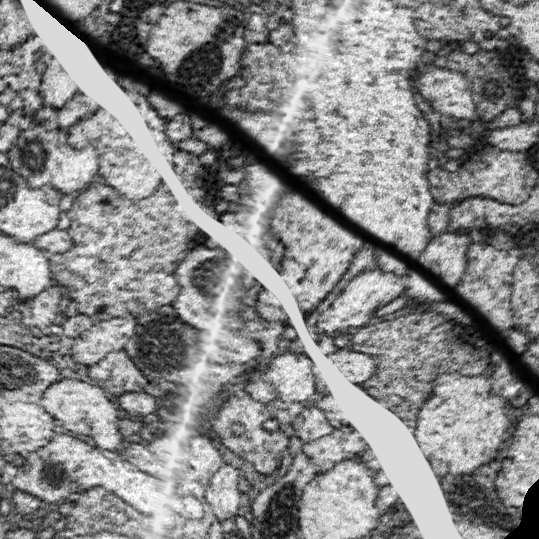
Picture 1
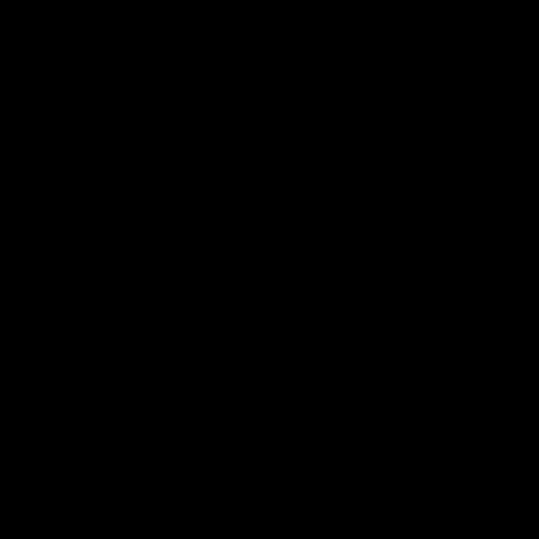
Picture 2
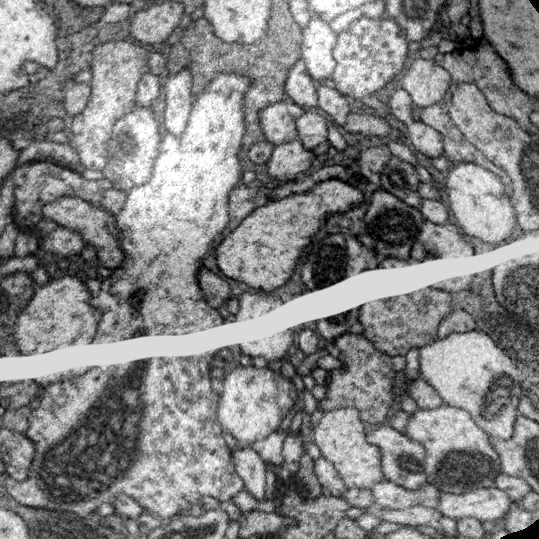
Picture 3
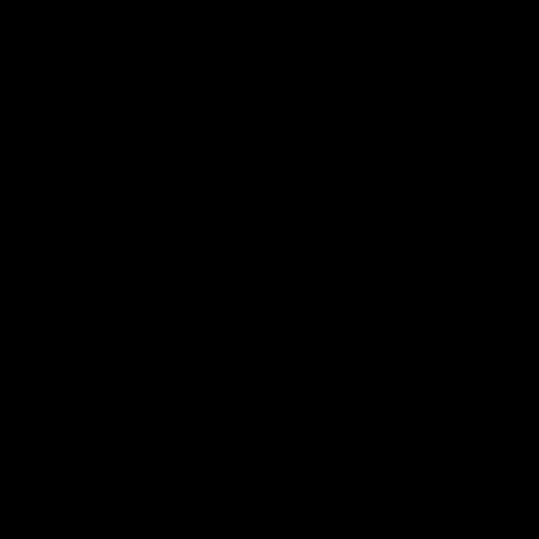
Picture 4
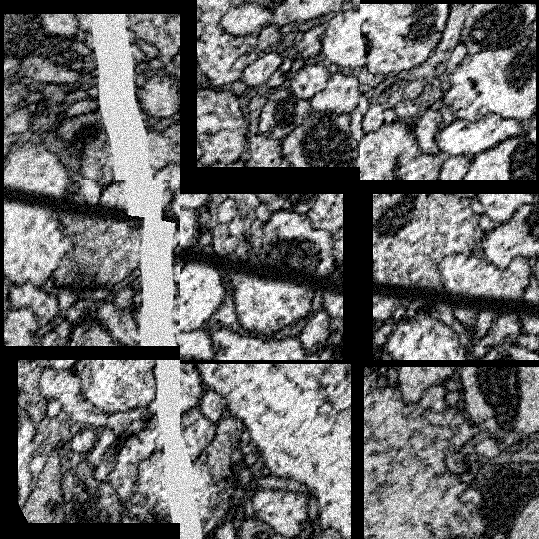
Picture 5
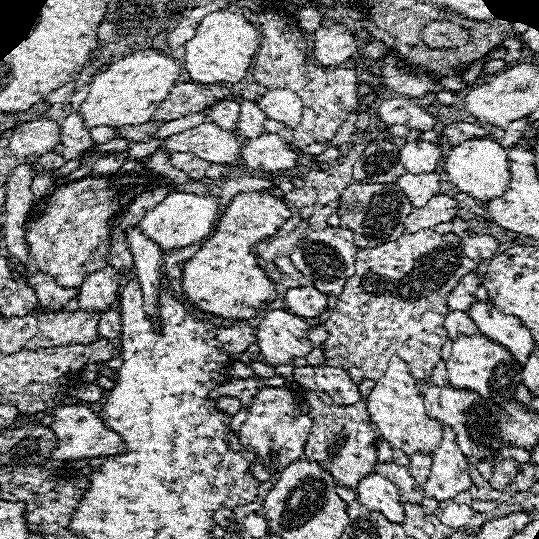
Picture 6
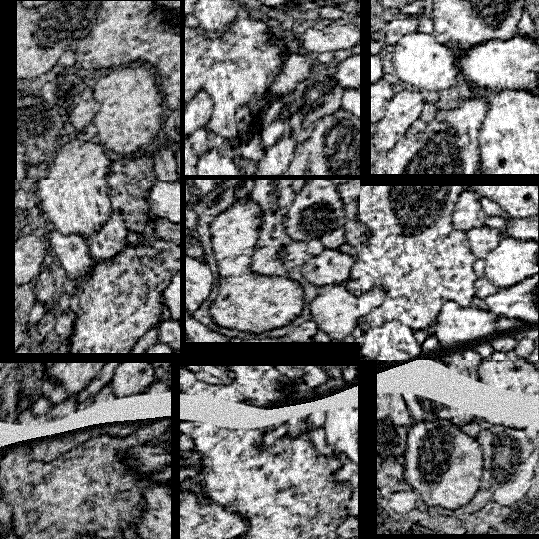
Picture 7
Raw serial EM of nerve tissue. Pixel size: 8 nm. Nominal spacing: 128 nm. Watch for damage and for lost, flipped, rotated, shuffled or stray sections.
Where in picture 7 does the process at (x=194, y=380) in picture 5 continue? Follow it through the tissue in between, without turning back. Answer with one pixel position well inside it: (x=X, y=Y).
(x=133, y=376)

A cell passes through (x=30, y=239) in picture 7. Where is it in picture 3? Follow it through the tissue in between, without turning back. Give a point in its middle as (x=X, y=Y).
(x=155, y=24)

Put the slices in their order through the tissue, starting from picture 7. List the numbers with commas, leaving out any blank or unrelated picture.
7, 6, 5, 1, 3

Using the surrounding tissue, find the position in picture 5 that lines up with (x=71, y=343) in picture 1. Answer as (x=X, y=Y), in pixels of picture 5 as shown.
(x=369, y=104)

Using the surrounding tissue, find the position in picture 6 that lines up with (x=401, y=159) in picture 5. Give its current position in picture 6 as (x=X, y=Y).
(x=433, y=275)

